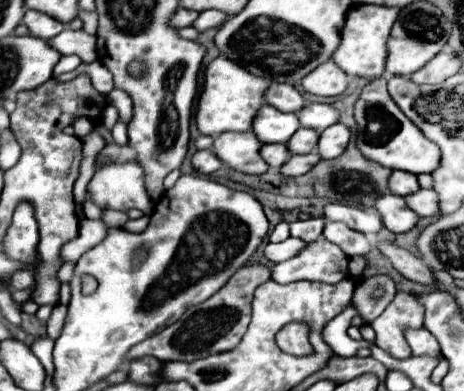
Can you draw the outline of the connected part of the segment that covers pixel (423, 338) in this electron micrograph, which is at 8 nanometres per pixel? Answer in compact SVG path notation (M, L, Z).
M409 328L405 330L405 338L413 354L435 356L435 358L441 354L441 346L437 346L437 338L433 338L433 334L429 334L425 328Z

